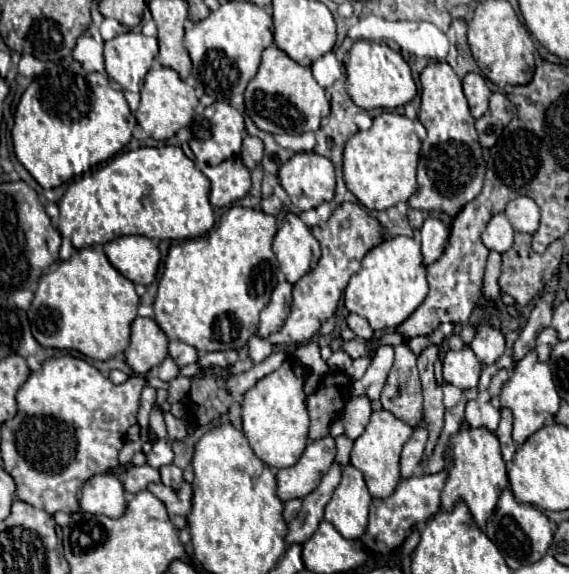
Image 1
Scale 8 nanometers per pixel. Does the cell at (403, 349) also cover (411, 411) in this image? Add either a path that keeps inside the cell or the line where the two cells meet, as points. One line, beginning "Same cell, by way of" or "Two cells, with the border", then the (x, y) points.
Same cell, by way of (402, 380)

